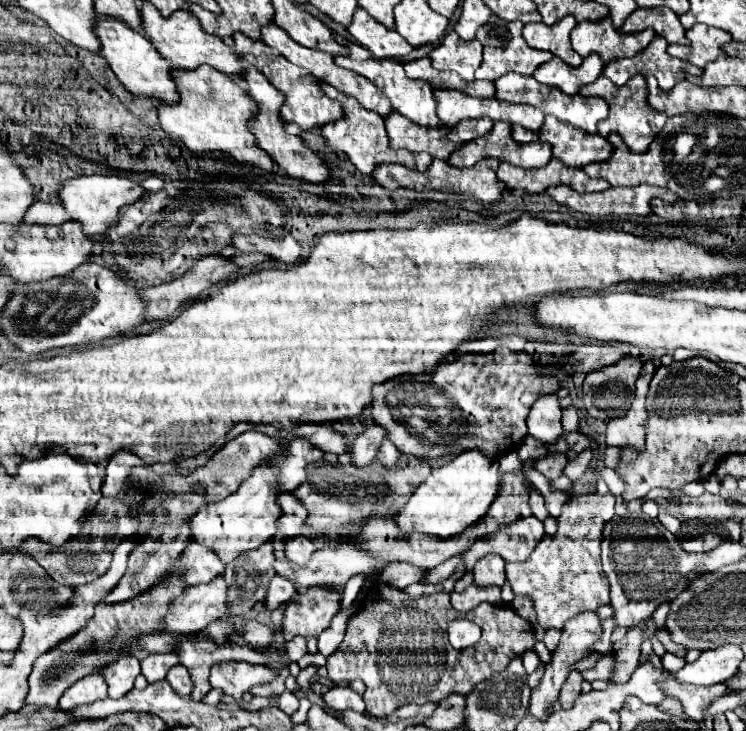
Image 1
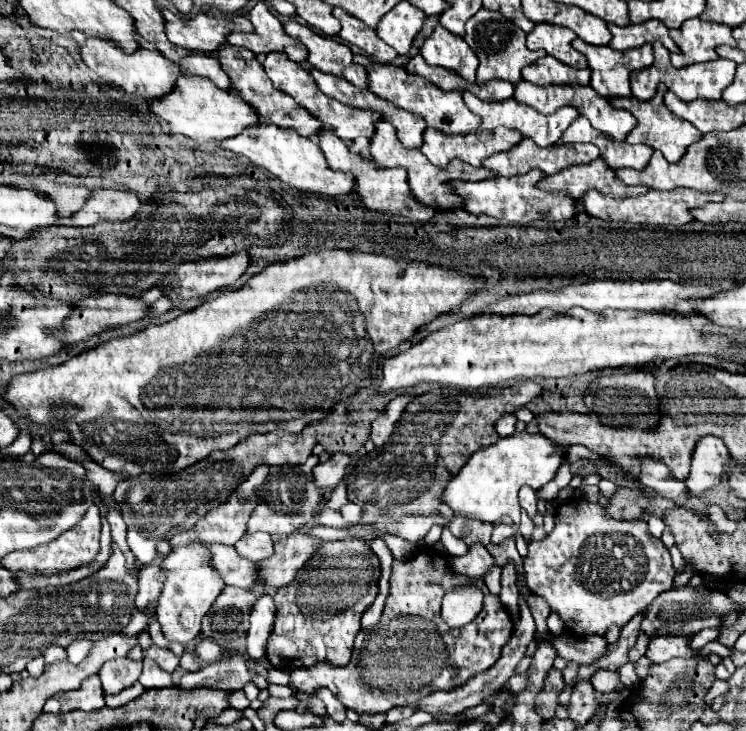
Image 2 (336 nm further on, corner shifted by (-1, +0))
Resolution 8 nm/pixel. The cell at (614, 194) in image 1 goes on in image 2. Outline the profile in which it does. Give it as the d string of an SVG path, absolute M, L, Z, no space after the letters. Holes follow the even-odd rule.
M675 188L671 192L661 192L661 190L649 190L643 196L631 196L631 198L613 198L613 196L605 196L601 192L587 192L583 196L583 206L589 216L601 218L601 220L615 220L615 222L631 222L631 224L649 224L649 226L681 226L687 224L689 220L693 220L691 210L697 208L703 202L723 202L725 194L721 192L713 192L713 194L697 194L695 190L687 190L687 188Z

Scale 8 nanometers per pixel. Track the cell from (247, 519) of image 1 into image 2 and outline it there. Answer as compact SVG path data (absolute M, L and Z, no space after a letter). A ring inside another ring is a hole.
M205 544L173 548L171 556L163 560L161 570L165 572L165 584L157 604L157 620L167 640L177 640L185 646L199 636L201 620L211 610L211 604L225 584L223 580L219 580L219 574L209 566L209 548Z

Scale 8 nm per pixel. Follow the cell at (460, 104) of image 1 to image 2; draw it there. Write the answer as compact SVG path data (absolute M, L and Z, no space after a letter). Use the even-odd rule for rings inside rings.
M463 92L463 98L465 98L465 104L471 108L471 112L475 112L477 116L481 116L481 120L483 120L481 128L495 130L497 126L505 126L505 128L521 132L523 136L531 138L535 144L539 144L543 148L555 146L557 140L561 138L561 134L565 132L565 128L571 124L571 120L575 120L579 116L577 108L561 108L559 112L555 112L551 116L543 116L543 114L535 112L531 106L519 104L515 98L509 98L509 100L503 100L503 102L483 102L477 96L473 96L471 92Z

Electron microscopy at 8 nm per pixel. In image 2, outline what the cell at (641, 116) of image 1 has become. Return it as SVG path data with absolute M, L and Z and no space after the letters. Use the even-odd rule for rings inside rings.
M661 84L659 86L659 92L655 94L655 98L647 100L647 102L641 102L639 100L639 112L631 112L635 118L637 118L637 128L631 130L631 136L627 136L627 142L631 144L651 144L655 150L659 150L669 162L679 162L683 158L683 154L687 152L687 148L697 142L703 134L693 126L689 124L687 120L681 120L677 118L665 104L663 104L663 96L665 96L667 88Z

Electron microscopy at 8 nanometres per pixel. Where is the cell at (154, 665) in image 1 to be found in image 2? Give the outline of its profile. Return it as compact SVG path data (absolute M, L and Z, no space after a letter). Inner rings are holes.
M145 660L145 662L143 662L143 672L141 672L141 676L139 676L139 682L143 684L145 690L151 690L151 688L169 688L169 686L173 686L171 674L163 672L153 660Z

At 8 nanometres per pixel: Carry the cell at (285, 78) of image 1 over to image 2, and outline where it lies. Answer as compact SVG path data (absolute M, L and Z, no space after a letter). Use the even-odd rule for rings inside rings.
M271 52L271 54L267 54L263 66L265 66L265 72L267 72L267 76L271 78L271 82L273 82L275 88L279 88L281 92L287 92L297 104L301 104L303 108L307 108L315 118L323 120L323 124L327 124L327 128L335 130L335 134L337 134L341 140L353 140L353 138L357 138L357 136L367 136L367 138L371 138L371 136L375 134L375 124L377 124L379 120L383 120L383 116L379 116L379 112L363 114L363 112L367 112L367 110L357 110L357 108L339 104L337 100L331 100L329 96L325 96L325 94L315 86L313 76L311 76L301 64L289 60L285 52ZM349 112L359 112L359 116L353 116L353 114L349 114ZM367 122L373 124L373 126L369 126L369 130L359 130L359 128L367 128Z

